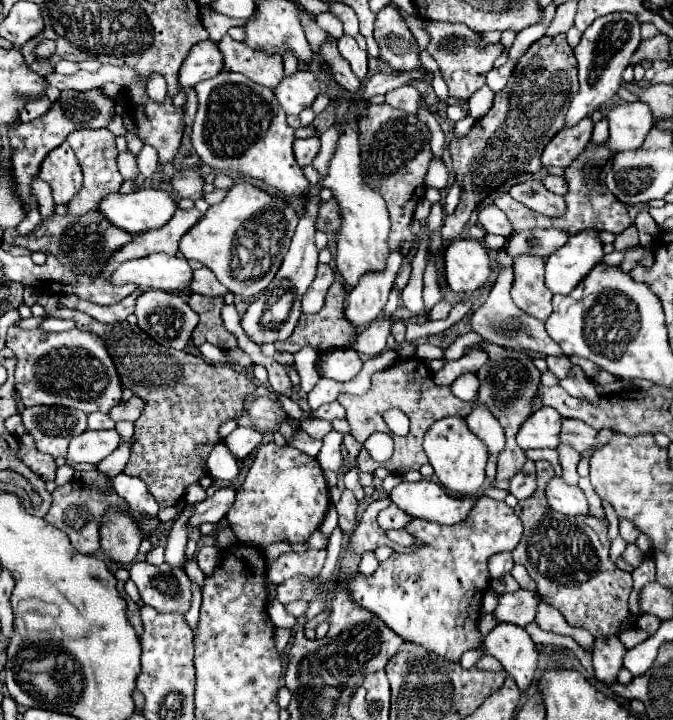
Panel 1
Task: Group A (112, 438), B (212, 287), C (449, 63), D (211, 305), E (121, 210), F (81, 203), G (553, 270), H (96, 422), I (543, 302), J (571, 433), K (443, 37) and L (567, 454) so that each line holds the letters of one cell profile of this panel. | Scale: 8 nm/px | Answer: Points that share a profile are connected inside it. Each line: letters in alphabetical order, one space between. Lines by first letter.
A
B
C K
D
E
F
G
H
I
J
L

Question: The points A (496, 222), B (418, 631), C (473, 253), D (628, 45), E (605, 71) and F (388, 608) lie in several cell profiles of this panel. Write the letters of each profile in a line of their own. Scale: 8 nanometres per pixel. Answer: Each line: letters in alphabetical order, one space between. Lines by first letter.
A
B F
C
D E

